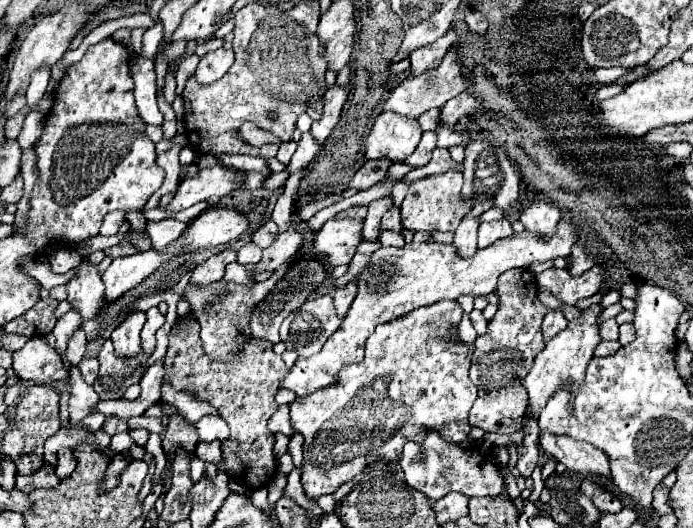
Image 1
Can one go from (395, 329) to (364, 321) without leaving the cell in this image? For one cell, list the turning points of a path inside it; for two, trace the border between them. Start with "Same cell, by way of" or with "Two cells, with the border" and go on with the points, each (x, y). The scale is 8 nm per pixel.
Two cells, with the border (341, 371), (346, 366), (361, 362), (364, 359), (365, 341), (375, 332), (379, 325), (416, 311), (418, 308), (431, 306), (442, 301)

